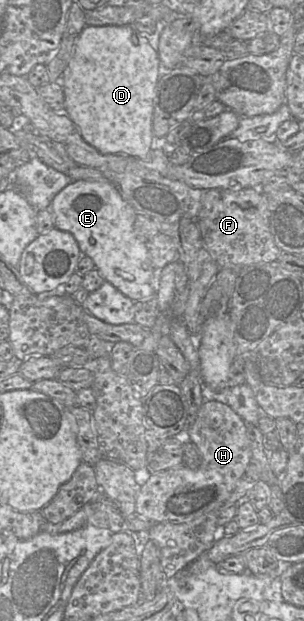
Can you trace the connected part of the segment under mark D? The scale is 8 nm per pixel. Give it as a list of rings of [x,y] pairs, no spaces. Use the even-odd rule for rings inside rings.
[[[131,25],[86,26],[78,36],[71,59],[59,80],[64,91],[66,115],[78,128],[82,138],[99,153],[145,159],[151,151],[154,137],[152,132],[154,99],[157,95],[157,84],[161,76],[163,76],[163,68],[157,51],[151,46],[148,38],[140,32],[137,32]]]

